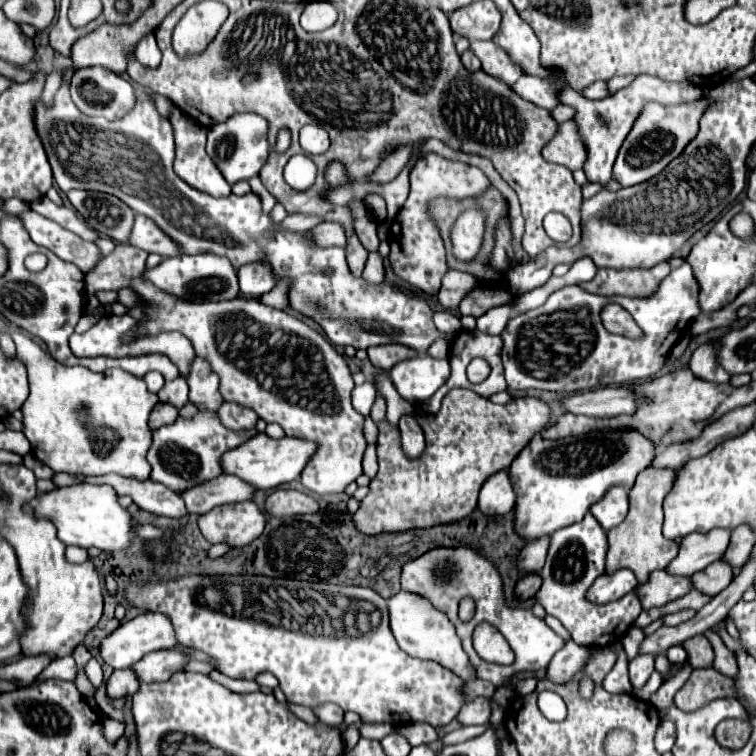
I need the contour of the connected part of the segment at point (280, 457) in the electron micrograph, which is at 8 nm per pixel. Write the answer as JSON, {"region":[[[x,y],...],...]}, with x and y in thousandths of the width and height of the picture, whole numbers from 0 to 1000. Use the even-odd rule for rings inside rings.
{"region":[[[340,574],[335,582],[327,582],[324,587],[303,595],[295,603],[295,622],[311,630],[319,630],[324,638],[335,640],[343,648],[366,646],[369,640],[380,640],[396,632],[398,622],[406,616],[406,611],[414,606],[414,601],[422,595],[422,587],[411,582],[396,582],[385,577],[374,577],[369,582],[348,574]]]}

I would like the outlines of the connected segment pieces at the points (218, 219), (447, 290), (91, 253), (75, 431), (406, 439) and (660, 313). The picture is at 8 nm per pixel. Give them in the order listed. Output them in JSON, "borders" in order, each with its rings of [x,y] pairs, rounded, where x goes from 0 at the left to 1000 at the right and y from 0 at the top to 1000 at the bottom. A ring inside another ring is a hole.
{"borders":[[[[83,108],[70,130],[70,138],[62,140],[54,130],[46,135],[46,172],[54,183],[54,190],[60,196],[62,212],[70,225],[73,243],[91,254],[97,249],[107,251],[126,251],[126,254],[142,254],[163,265],[173,278],[181,283],[189,283],[200,288],[239,331],[239,336],[266,336],[279,333],[287,339],[300,339],[308,354],[319,354],[332,347],[356,347],[364,373],[382,370],[382,405],[406,418],[414,421],[427,439],[433,442],[435,452],[443,458],[467,458],[467,460],[488,460],[501,455],[533,455],[546,460],[552,468],[562,468],[565,460],[573,455],[575,447],[589,444],[597,450],[594,442],[583,442],[573,429],[573,410],[570,405],[552,392],[541,392],[530,386],[525,378],[504,373],[504,376],[488,376],[480,365],[467,365],[459,344],[456,344],[456,328],[425,328],[414,320],[411,307],[382,307],[369,302],[358,283],[348,280],[345,265],[340,257],[329,254],[324,259],[298,259],[298,262],[282,262],[271,254],[263,254],[245,243],[231,228],[229,228],[229,169],[221,156],[210,151],[205,143],[202,127],[184,116],[179,119],[179,140],[157,159],[139,159],[139,156],[120,156],[110,151],[91,127],[91,114]],[[107,175],[123,175],[123,183],[110,183]]],[[[594,357],[589,365],[586,365],[586,373],[583,373],[583,381],[581,381],[581,399],[594,407],[594,410],[604,410],[610,394],[620,386],[631,381],[631,370],[626,370],[623,362],[615,362],[615,360],[602,360],[602,357]]],[[[36,275],[25,288],[46,323],[65,328],[81,344],[99,349],[110,360],[118,360],[118,354],[123,354],[123,349],[134,344],[128,339],[128,328],[123,328],[123,320],[107,317],[97,307],[81,302],[78,296],[44,280],[41,275]]],[[[25,437],[15,439],[15,447],[22,458],[22,471],[33,476],[41,521],[30,534],[30,571],[41,585],[44,603],[49,603],[57,614],[62,614],[73,624],[107,624],[115,630],[139,630],[157,627],[168,632],[194,635],[200,627],[200,616],[194,611],[194,595],[200,590],[200,566],[197,548],[202,537],[210,532],[208,521],[192,513],[187,500],[173,497],[165,489],[149,487],[134,495],[120,492],[107,484],[83,484],[73,479],[49,452],[33,444]]],[[[533,550],[528,556],[528,569],[530,569],[530,587],[536,603],[541,608],[554,606],[557,598],[562,595],[562,577],[554,558],[546,550]]],[[[903,347],[896,357],[888,357],[888,362],[872,376],[872,381],[856,392],[856,394],[829,394],[829,392],[792,392],[782,389],[766,378],[745,378],[742,384],[731,386],[724,399],[708,410],[700,410],[679,423],[673,423],[671,434],[665,437],[665,484],[668,484],[668,503],[676,516],[726,516],[737,521],[763,521],[776,519],[784,513],[800,513],[800,511],[821,511],[821,508],[840,508],[848,503],[856,503],[866,497],[880,476],[888,460],[896,455],[896,450],[911,437],[914,426],[925,418],[925,402],[922,402],[922,370],[917,370],[917,357],[909,347]],[[800,402],[821,402],[843,431],[851,437],[848,447],[827,447],[819,442],[808,442],[798,434],[792,413]]]]}

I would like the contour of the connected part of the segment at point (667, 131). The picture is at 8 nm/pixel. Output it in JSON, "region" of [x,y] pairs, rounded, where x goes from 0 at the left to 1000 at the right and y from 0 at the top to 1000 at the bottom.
{"region":[[[929,130],[919,135],[906,135],[890,138],[890,140],[877,140],[872,135],[856,135],[851,146],[845,148],[835,175],[824,185],[816,212],[811,217],[811,235],[821,246],[840,246],[845,241],[853,241],[864,235],[890,206],[901,204],[901,196],[922,177],[925,172],[925,159],[930,147],[937,140],[938,132]]]}

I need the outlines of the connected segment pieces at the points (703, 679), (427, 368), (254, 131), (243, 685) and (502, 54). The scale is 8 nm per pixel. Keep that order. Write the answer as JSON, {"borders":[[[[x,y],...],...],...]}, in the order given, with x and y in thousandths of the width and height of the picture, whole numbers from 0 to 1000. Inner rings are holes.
{"borders":[[[[919,884],[906,907],[893,918],[893,934],[903,942],[919,942],[959,921],[970,921],[970,897],[943,884]]],[[[567,468],[538,474],[517,487],[515,500],[538,532],[557,532],[570,526],[581,511],[589,508],[594,500],[594,476]]],[[[337,148],[308,151],[300,161],[282,164],[276,169],[274,204],[287,217],[287,222],[292,225],[295,235],[303,243],[311,243],[316,238],[329,238],[332,233],[343,230],[345,220],[353,214],[353,206],[358,201],[356,188],[353,188],[353,175],[356,175],[356,161]]],[[[279,889],[279,897],[290,905],[295,905],[298,910],[303,910],[306,915],[313,915],[313,918],[327,918],[327,915],[340,915],[343,913],[343,905],[340,902],[327,902],[327,899],[308,899],[308,897],[300,897],[300,894],[292,894],[292,889]]],[[[642,53],[642,56],[623,56],[626,69],[634,74],[636,79],[636,90],[647,98],[647,101],[657,101],[660,106],[668,106],[668,111],[681,111],[692,98],[689,98],[689,87],[681,85],[681,79],[663,63],[657,61],[652,53]]]]}

